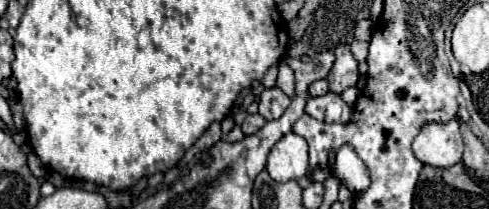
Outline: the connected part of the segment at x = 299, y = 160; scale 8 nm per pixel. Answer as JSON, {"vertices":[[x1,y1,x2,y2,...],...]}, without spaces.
{"vertices":[[295,133,283,135,267,157,267,171,277,183,305,177,307,167,307,141]]}

